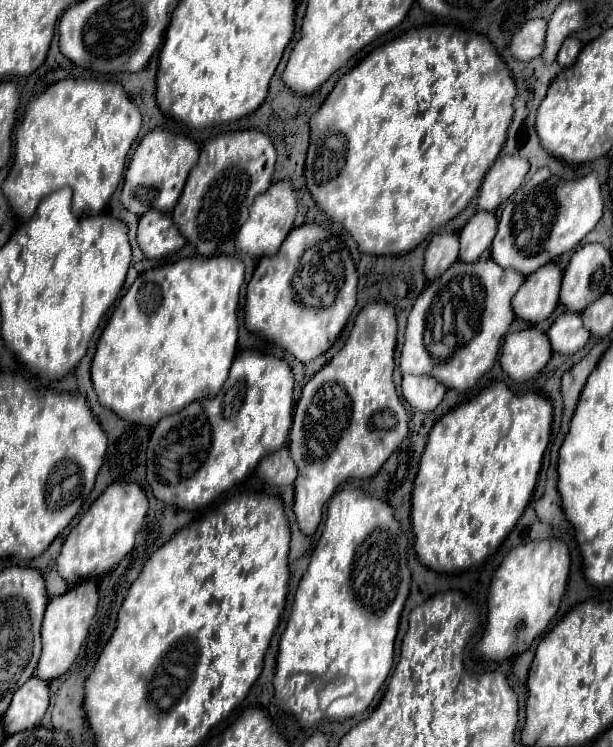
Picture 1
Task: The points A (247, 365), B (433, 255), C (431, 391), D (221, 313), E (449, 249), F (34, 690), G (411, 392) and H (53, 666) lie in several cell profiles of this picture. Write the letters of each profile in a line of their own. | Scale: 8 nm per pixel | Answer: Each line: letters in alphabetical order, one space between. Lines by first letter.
A
B E
C G
D
F
H

